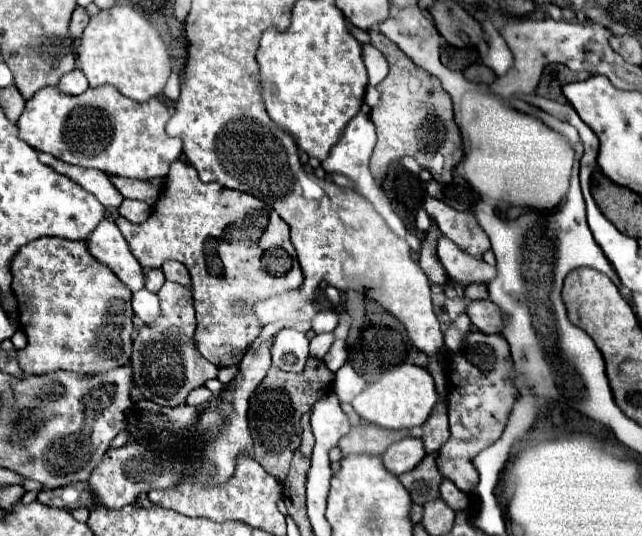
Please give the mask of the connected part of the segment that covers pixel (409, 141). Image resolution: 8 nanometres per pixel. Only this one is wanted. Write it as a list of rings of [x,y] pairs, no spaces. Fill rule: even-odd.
[[[369,30],[371,44],[381,50],[389,62],[387,78],[377,86],[381,102],[371,110],[371,122],[377,128],[377,146],[371,156],[371,174],[377,184],[383,182],[383,174],[389,164],[405,156],[413,156],[433,178],[441,184],[449,184],[453,168],[463,160],[463,140],[461,132],[453,120],[451,96],[443,90],[441,82],[429,72],[421,70],[409,56],[405,56],[395,42],[383,36],[379,30]],[[427,106],[433,106],[429,112]]]

